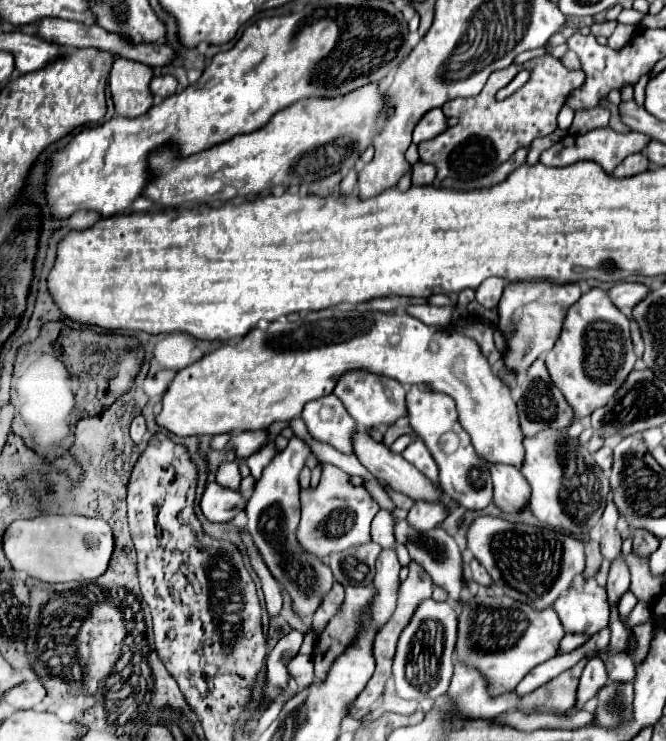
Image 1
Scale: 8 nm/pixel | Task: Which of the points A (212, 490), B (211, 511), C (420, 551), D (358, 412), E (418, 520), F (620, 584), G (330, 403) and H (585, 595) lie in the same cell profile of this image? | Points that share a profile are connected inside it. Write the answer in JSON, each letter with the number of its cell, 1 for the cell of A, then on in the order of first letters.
{"A":1,"B":1,"C":2,"D":3,"E":4,"F":5,"G":6,"H":7}

